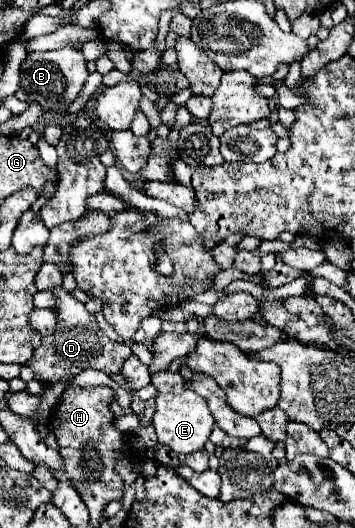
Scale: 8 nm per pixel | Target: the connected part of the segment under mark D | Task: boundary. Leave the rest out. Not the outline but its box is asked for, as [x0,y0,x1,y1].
[29,287,133,383]

